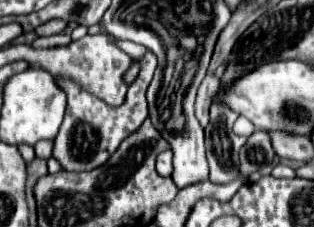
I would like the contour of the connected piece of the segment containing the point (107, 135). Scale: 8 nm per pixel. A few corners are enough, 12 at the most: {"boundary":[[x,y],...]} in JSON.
{"boundary":[[156,55],[140,59],[126,103],[110,107],[70,77],[54,139],[64,171],[100,167],[148,117]]}

